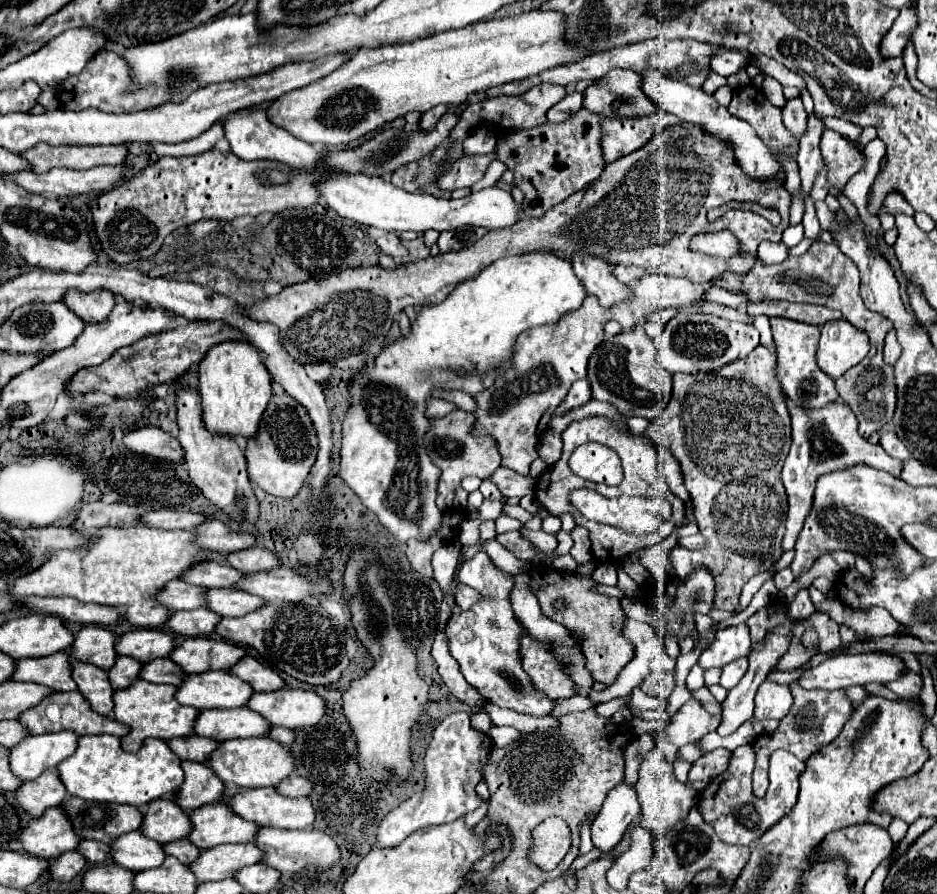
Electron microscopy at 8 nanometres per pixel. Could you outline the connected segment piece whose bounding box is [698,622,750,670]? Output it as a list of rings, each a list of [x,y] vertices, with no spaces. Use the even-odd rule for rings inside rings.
[[[742,622],[738,626],[718,630],[714,644],[700,656],[698,662],[704,670],[714,666],[724,668],[728,662],[748,656],[748,652],[750,652],[750,630],[746,622]]]

